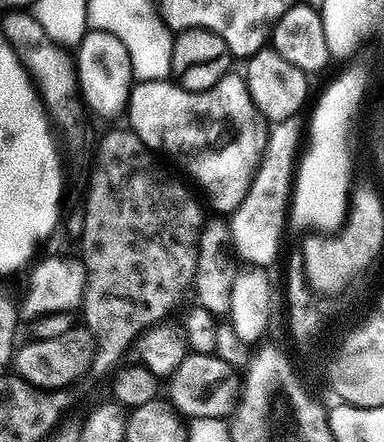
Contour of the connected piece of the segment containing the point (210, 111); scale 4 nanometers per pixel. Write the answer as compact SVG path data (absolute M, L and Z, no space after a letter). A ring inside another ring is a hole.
M227 72L208 90L186 90L172 79L136 81L128 96L127 117L127 128L136 133L148 149L173 157L200 184L199 192L206 201L208 196L209 203L220 212L217 214L231 215L235 212L246 197L252 177L262 159L270 126L258 111L254 99L250 99L248 84L239 72Z

